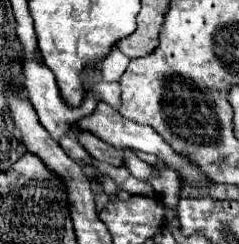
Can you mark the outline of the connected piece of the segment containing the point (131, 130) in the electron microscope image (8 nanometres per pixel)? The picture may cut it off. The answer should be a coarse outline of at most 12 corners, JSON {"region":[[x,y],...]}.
{"region":[[99,101],[77,121],[117,149],[157,155],[185,183],[205,183],[197,165],[175,153],[149,125]]}

